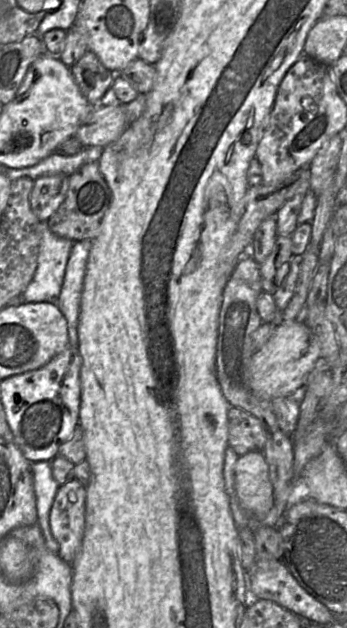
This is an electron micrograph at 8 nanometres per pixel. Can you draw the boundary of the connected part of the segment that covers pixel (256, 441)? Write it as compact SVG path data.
M230 406L228 410L228 447L240 457L249 452L262 452L266 434L258 418L245 410Z

